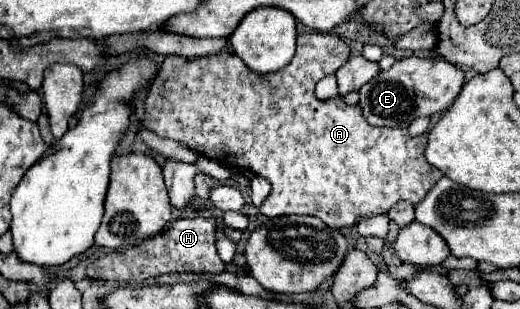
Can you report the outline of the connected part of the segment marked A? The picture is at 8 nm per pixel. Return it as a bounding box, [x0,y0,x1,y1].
[143,32,443,228]

